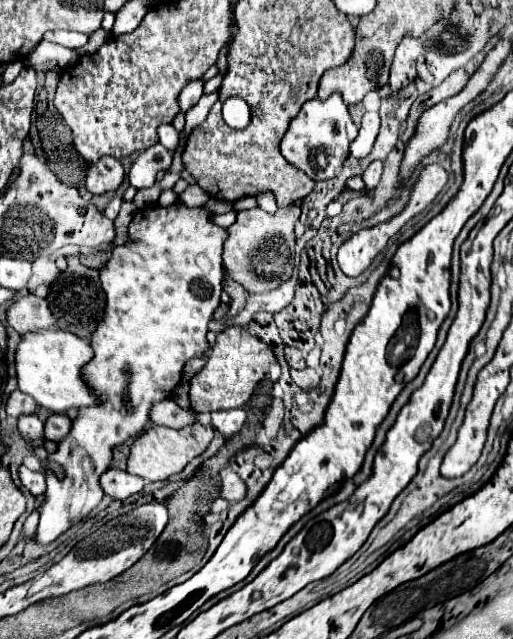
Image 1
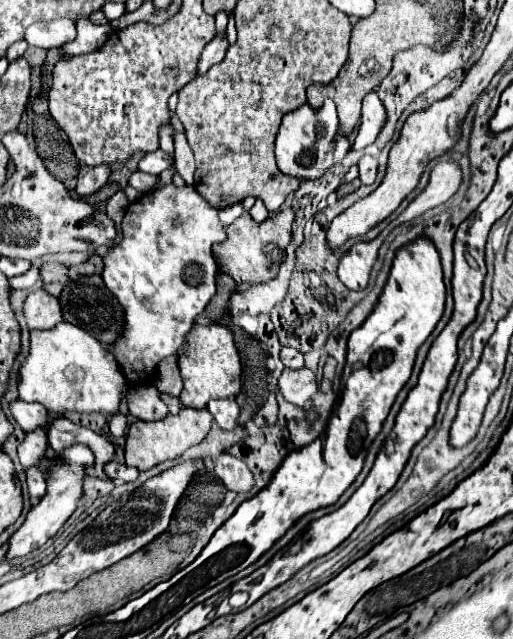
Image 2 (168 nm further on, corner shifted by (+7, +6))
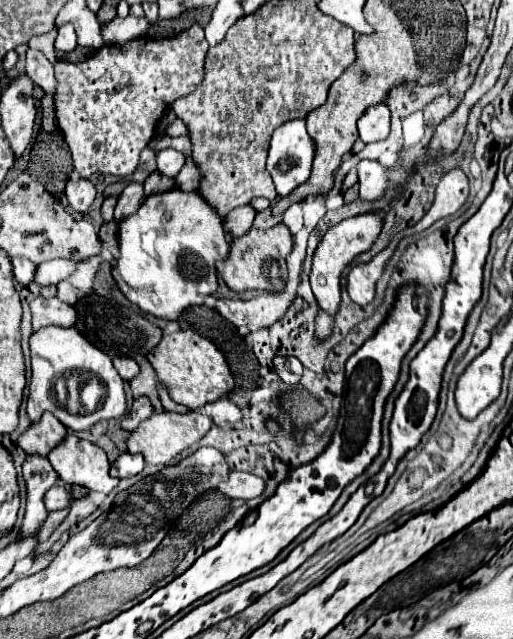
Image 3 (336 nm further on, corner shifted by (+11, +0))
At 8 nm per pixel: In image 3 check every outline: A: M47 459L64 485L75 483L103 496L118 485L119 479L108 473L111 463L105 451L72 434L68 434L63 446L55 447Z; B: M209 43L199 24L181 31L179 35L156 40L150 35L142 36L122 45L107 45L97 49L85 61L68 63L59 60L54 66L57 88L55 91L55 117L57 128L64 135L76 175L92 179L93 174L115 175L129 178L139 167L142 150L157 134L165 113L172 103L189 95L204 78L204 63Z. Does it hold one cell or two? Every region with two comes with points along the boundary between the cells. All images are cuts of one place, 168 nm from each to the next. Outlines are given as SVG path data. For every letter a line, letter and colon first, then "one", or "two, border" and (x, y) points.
A: one
B: one

